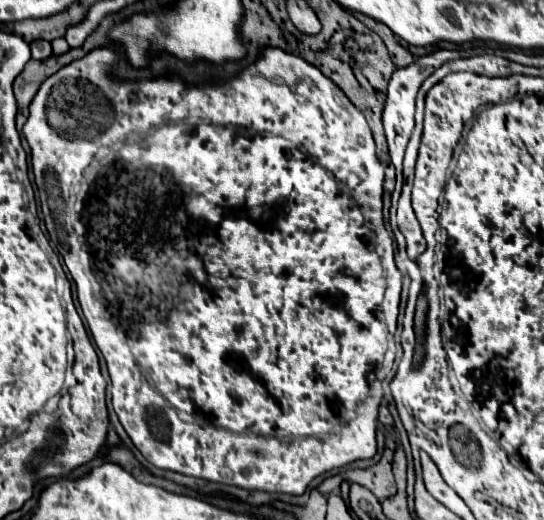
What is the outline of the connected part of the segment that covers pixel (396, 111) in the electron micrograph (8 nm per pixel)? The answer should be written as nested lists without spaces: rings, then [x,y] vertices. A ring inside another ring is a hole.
[[[444,50],[444,56],[442,52],[436,54],[436,62],[428,62],[430,58],[424,56],[424,58],[418,58],[414,64],[410,64],[408,68],[402,68],[402,70],[396,70],[390,78],[390,84],[388,84],[388,98],[386,98],[386,108],[384,108],[384,114],[382,114],[382,120],[384,120],[384,130],[386,130],[386,140],[388,140],[388,148],[390,148],[390,158],[392,158],[392,164],[396,170],[396,184],[395,189],[391,194],[391,207],[390,207],[390,223],[395,237],[395,240],[405,240],[404,236],[399,231],[396,225],[396,212],[397,204],[400,198],[402,186],[403,186],[403,159],[406,150],[406,144],[410,140],[410,134],[412,134],[412,128],[414,128],[414,100],[416,100],[416,94],[418,94],[418,88],[422,84],[422,80],[426,80],[426,68],[438,68],[442,62],[446,60],[456,60],[456,58],[462,58],[462,56],[468,56],[468,52],[458,52],[458,50]]]

